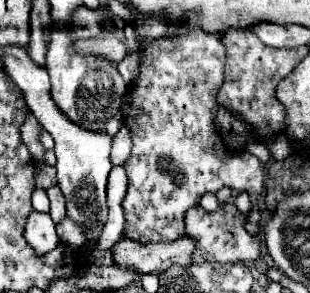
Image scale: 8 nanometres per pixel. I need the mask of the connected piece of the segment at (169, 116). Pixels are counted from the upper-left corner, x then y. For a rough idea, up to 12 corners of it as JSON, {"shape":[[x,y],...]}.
{"shape":[[220,36],[142,44],[122,96],[124,236],[174,242],[206,192],[262,162],[214,118]]}

